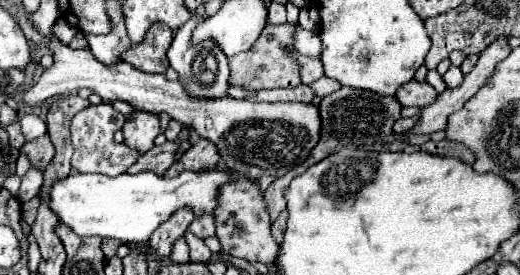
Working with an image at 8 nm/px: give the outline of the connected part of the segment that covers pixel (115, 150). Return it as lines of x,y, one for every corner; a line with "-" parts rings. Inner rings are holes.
91,104
89,108
81,110
79,116
71,120
71,142
73,142
73,168
77,172
97,172
105,176
119,176
127,172
131,164
141,156
139,152
127,148
125,144
117,144
113,140
113,134
121,130
125,124
125,118
111,106
111,104

